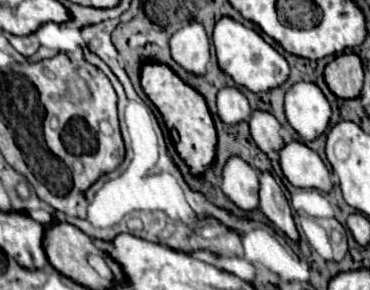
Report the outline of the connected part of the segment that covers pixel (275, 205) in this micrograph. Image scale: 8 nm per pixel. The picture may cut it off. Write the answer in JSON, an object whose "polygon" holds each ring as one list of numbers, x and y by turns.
{"polygon":[[260,172,260,210,266,214,266,218,272,222,274,228,278,228,290,240,300,242,300,234,296,230,286,196,282,194,276,180,270,174,262,172]]}

